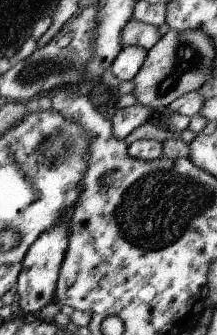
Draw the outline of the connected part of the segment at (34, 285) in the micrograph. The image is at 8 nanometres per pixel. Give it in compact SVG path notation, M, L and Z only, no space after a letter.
M62 220L54 228L47 230L29 249L22 261L22 270L16 283L16 307L23 314L37 315L46 305L55 301L58 275L69 247L69 223Z

